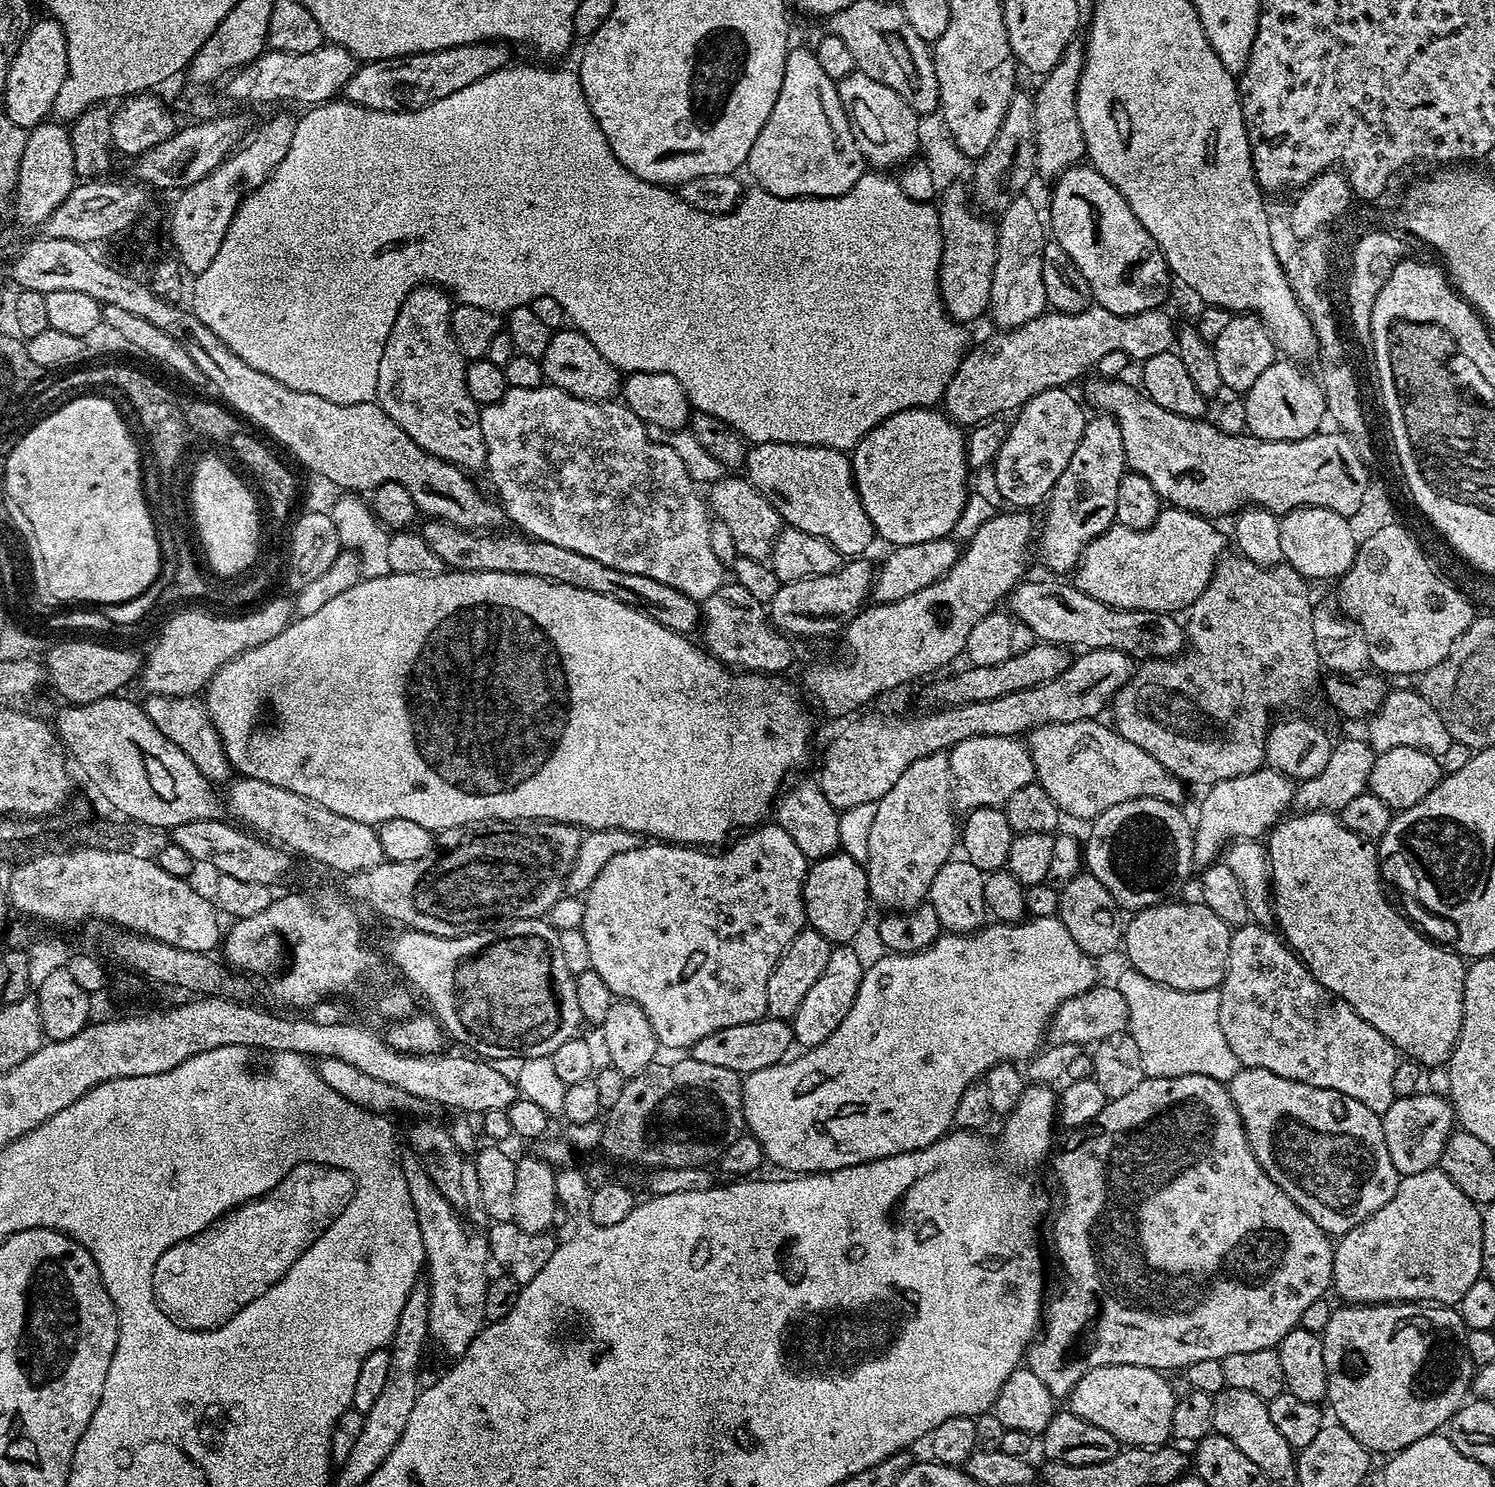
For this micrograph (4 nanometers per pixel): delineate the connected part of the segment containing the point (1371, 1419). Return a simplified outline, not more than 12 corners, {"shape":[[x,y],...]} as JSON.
{"shape":[[1428,1302],[1333,1307],[1335,1423],[1369,1453],[1469,1399],[1469,1329]]}

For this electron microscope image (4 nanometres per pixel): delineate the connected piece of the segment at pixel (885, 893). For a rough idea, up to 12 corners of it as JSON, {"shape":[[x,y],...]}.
{"shape":[[918,758],[876,801],[868,895],[917,908],[958,844],[950,762]]}

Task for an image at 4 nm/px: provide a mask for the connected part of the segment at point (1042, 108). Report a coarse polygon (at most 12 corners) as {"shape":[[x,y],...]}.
{"shape":[[1069,44],[1034,92],[1036,171],[1085,159],[1076,95],[1084,49]]}

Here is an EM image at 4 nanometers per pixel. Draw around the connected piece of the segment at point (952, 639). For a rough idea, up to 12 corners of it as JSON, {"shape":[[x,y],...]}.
{"shape":[[992,514],[941,580],[865,606],[807,699],[851,717],[961,655],[1025,579],[1031,515]]}

